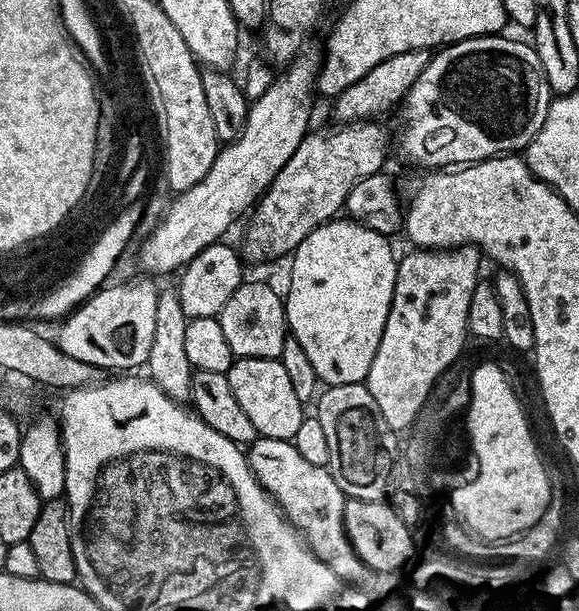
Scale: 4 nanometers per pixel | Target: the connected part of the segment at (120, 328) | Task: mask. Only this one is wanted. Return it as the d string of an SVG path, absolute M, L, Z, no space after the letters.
M151 279L148 280L128 280L125 284L112 284L109 283L107 286L101 287L99 291L93 293L92 296L88 297L85 302L80 304L79 307L69 312L66 317L63 318L60 329L57 330L56 336L54 335L54 343L63 350L66 354L70 354L70 358L78 358L78 362L90 362L90 366L101 370L107 370L107 368L120 368L116 370L140 370L147 365L148 355L150 354L150 346L154 343L154 313L158 307L158 288L157 285L152 285Z

